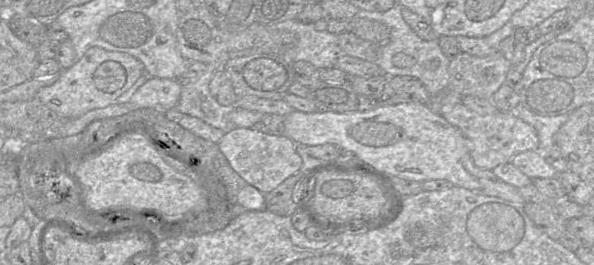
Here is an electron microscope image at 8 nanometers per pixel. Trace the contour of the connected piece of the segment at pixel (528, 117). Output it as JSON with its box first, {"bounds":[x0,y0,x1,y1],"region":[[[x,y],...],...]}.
{"bounds":[514,104,569,161],"region":[[[518,104],[514,113],[523,121],[530,124],[537,132],[540,152],[547,161],[547,156],[561,157],[560,148],[555,144],[555,134],[567,122],[569,114],[559,116],[540,116],[532,113],[522,104]]]}

